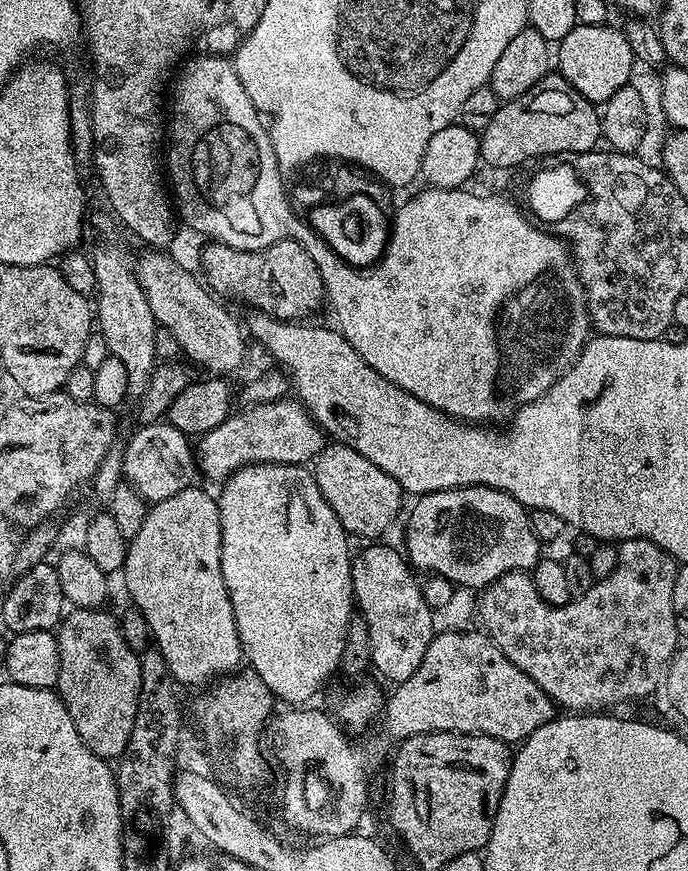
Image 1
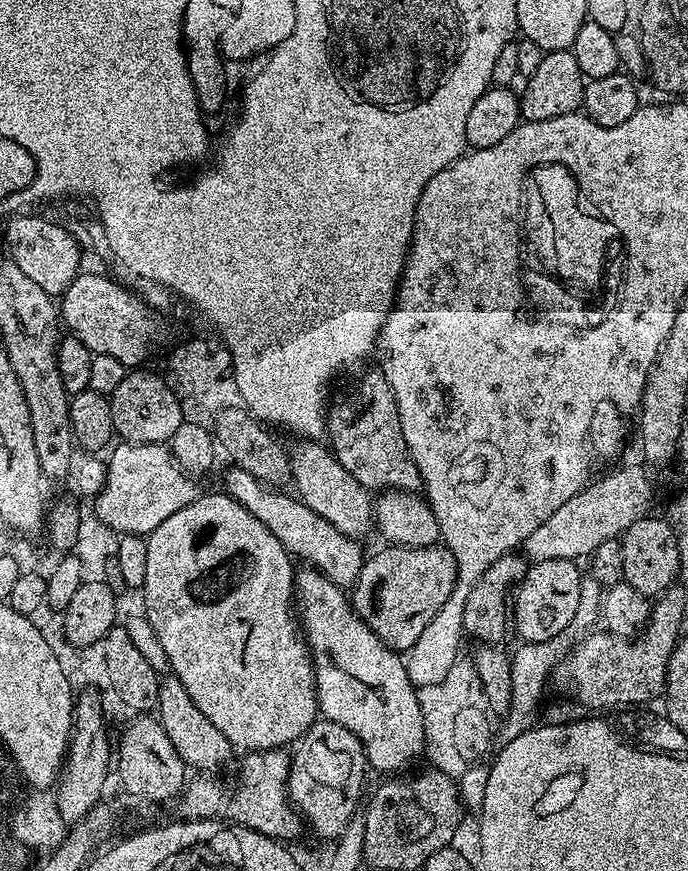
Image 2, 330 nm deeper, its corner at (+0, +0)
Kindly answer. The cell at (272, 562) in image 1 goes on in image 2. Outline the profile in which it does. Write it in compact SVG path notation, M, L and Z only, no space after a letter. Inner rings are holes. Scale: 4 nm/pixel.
M304 566L296 572L296 586L294 589L294 604L298 609L298 624L302 629L303 635L306 637L308 651L313 668L316 670L316 702L318 705L318 712L323 719L330 722L338 722L342 726L346 726L346 730L350 730L350 734L354 734L358 738L358 742L362 742L364 747L364 755L380 772L388 772L384 774L400 774L405 771L407 764L412 764L416 760L416 755L420 751L425 751L426 743L423 732L423 716L420 709L419 698L417 696L417 689L410 682L410 678L406 674L406 666L402 659L401 653L387 648L387 646L380 641L378 634L374 634L370 630L370 626L366 623L360 615L357 614L355 608L352 606L351 599L346 595L345 589L335 585L332 580L328 580L323 573L311 566Z

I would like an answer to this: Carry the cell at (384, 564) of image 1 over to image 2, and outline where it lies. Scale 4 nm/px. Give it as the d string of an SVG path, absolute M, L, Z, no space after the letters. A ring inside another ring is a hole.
M232 464L228 468L222 485L224 494L234 498L244 509L258 518L282 542L289 555L298 560L304 559L307 565L316 568L340 588L348 590L355 587L357 576L361 573L366 559L366 551L364 552L359 545L361 543L355 537L343 534L336 526L326 521L326 518L315 514L299 497L292 494L288 496L280 493L283 491L266 487L241 467Z

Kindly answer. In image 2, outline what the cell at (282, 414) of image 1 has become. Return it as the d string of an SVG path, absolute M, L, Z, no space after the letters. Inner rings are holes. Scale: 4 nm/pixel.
M120 442L111 452L112 457L106 460L105 485L94 497L94 511L98 519L116 533L147 537L148 533L162 526L170 514L196 500L198 489L192 481L195 479L176 463L168 444Z

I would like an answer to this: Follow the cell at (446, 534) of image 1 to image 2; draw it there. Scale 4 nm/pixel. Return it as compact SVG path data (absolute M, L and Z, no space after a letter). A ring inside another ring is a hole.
M432 544L429 548L409 548L407 546L384 546L381 552L376 552L365 559L358 574L356 585L351 589L350 599L353 608L358 615L370 626L374 634L387 648L393 649L401 654L407 653L408 649L418 642L418 637L422 635L422 630L430 626L430 622L442 610L446 598L456 585L456 563L454 554L440 544Z

